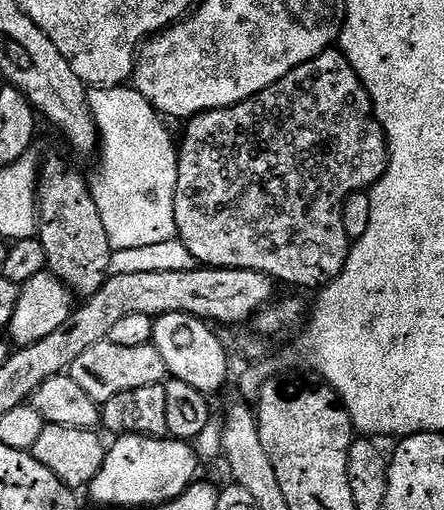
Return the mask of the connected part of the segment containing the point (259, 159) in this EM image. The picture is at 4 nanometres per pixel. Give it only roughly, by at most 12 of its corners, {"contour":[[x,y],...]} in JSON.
{"contour":[[339,49],[187,119],[200,266],[323,288],[388,140]]}

